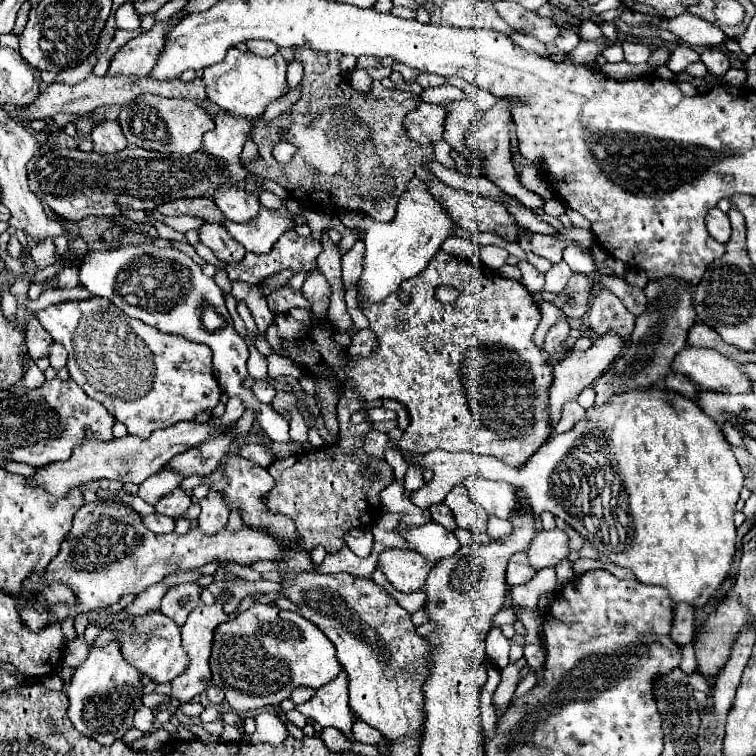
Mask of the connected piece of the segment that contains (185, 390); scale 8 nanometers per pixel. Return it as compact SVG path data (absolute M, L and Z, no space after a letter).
M91 296L87 300L69 300L61 304L47 306L39 310L37 320L41 326L59 340L69 352L69 376L79 382L85 394L97 402L101 402L111 416L127 426L127 432L139 438L147 438L153 430L169 428L179 420L193 420L197 412L211 410L219 404L221 388L213 376L211 358L213 352L207 344L191 342L177 334L163 334L141 320L131 320L125 312L119 312L115 304L109 300L99 300L99 296Z

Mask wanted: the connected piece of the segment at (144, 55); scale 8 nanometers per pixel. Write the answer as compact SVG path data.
M165 20L153 26L149 32L139 34L137 38L129 40L111 60L107 76L147 76L159 60L159 54L165 48L163 32L171 30L169 22L177 24L179 20Z

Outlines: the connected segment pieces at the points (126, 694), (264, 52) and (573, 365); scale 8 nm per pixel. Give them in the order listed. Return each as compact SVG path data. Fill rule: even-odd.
M117 642L101 648L91 648L87 660L75 668L67 696L69 718L73 726L99 744L113 744L115 740L123 738L129 728L133 728L133 716L143 706L141 672L123 658Z
M247 40L245 46L249 48L249 52L255 52L257 56L273 56L279 50L269 40Z
M605 332L593 340L593 346L587 352L571 352L565 360L561 360L553 366L555 378L553 378L553 386L549 390L549 412L551 412L553 426L559 422L563 404L571 398L577 398L583 388L587 388L595 378L599 378L621 356L625 344L627 344L627 340L623 336L619 336L617 332Z

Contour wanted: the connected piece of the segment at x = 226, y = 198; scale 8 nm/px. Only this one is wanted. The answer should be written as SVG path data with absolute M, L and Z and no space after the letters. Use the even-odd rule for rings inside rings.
M225 184L225 186L217 188L215 194L213 194L213 200L219 206L219 210L223 212L223 216L233 220L233 222L247 222L261 208L257 196L249 194L247 190L235 188L231 184Z

